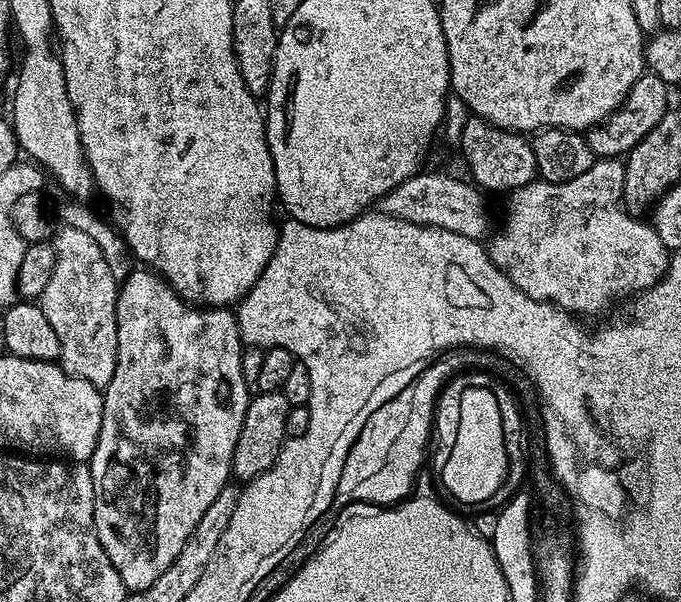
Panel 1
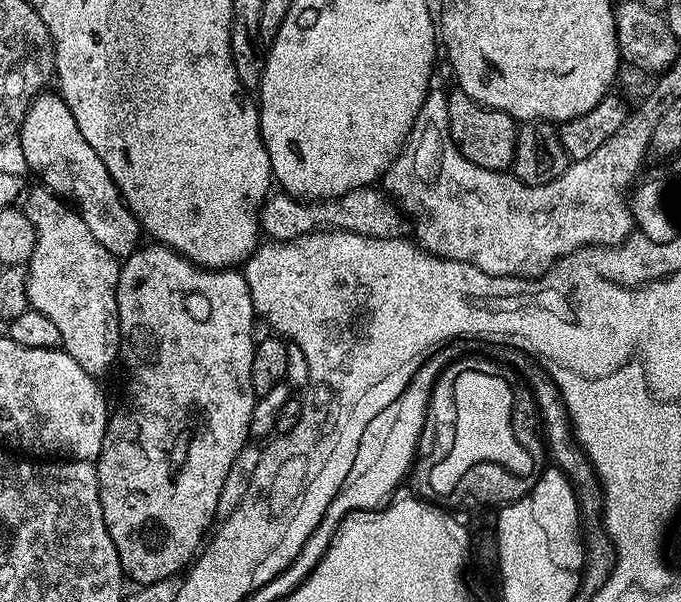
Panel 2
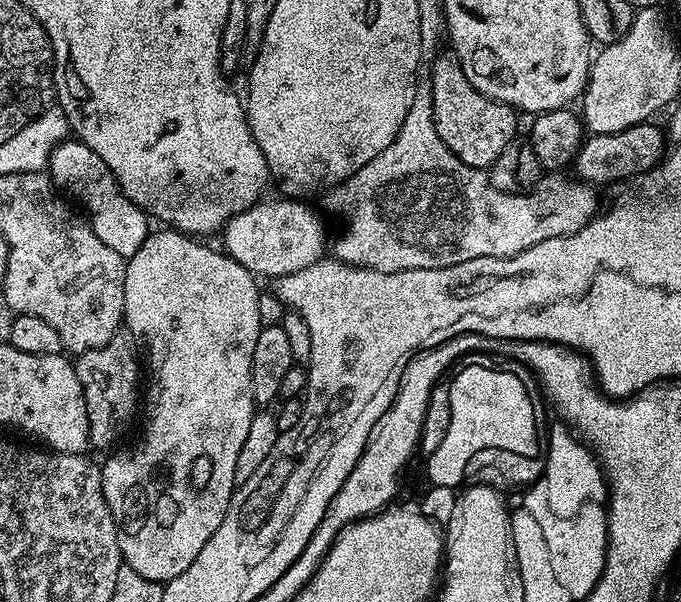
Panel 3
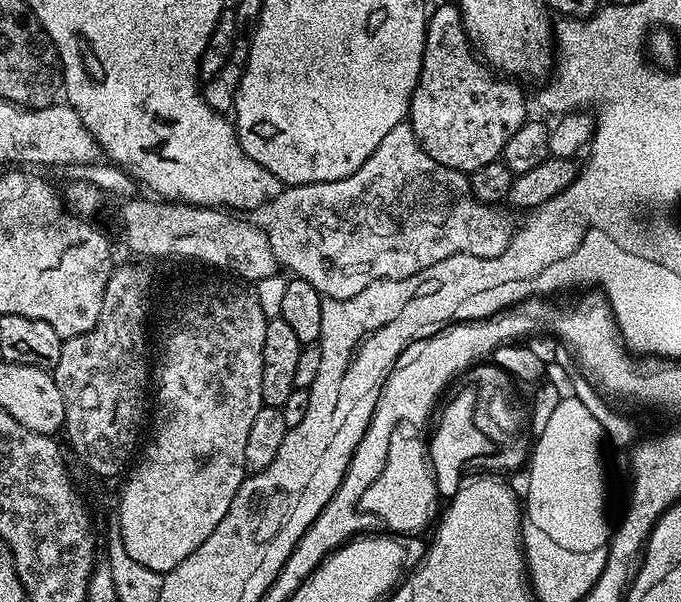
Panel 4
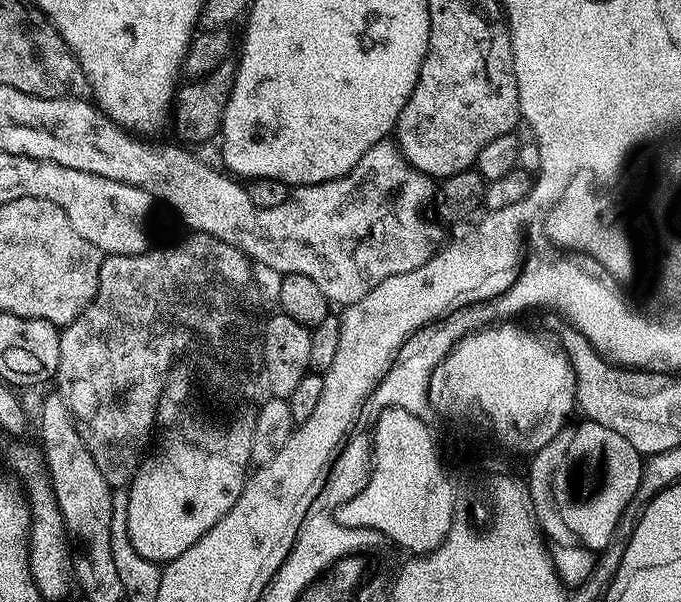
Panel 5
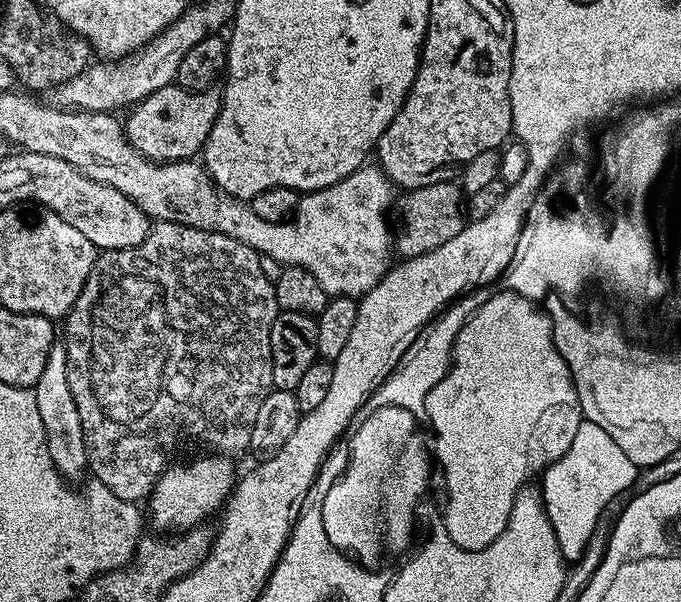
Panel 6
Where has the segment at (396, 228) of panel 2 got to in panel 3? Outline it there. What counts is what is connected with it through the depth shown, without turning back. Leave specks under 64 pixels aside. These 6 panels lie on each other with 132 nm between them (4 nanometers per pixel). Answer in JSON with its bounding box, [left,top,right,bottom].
[222,200,330,278]

